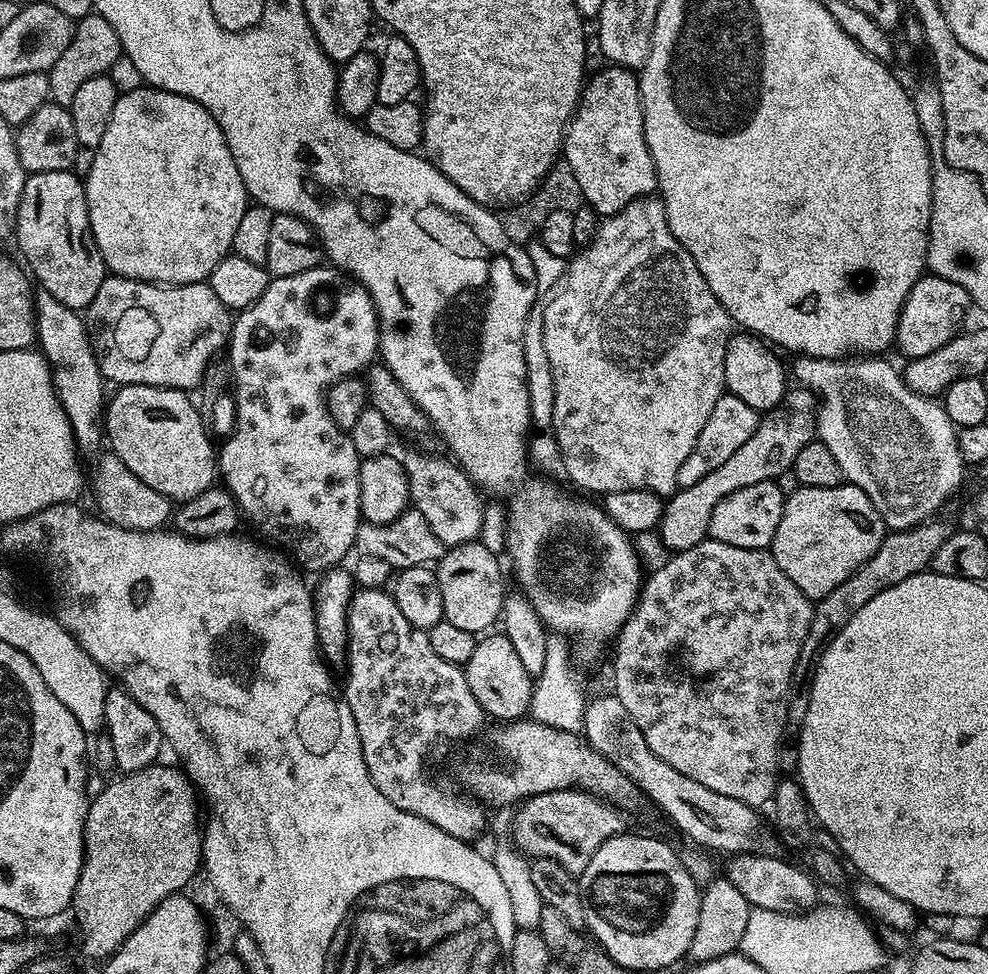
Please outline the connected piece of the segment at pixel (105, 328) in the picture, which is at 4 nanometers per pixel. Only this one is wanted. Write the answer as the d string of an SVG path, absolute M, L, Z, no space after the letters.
M115 274L105 275L102 286L98 286L98 294L94 294L94 302L86 309L86 320L88 326L88 337L92 340L92 349L96 355L96 361L105 381L113 385L123 386L126 384L145 384L146 386L162 386L163 388L183 388L192 390L192 387L204 376L208 363L216 355L225 351L226 345L232 335L233 313L222 302L218 302L218 294L206 282L198 284L147 284L145 280L131 280L125 276Z

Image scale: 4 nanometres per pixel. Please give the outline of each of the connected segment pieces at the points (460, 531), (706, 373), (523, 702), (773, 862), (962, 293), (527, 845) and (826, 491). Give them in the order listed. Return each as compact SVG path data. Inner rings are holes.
M428 452L403 453L404 469L408 475L408 498L411 507L421 512L427 525L445 546L470 544L482 530L486 504L480 501L481 489L472 483L463 468L444 456L431 456Z
M645 198L630 202L618 214L601 219L600 229L588 244L583 245L567 261L562 286L552 293L544 311L544 329L542 343L546 345L546 358L550 358L550 371L554 373L554 414L550 435L556 441L560 457L564 463L563 475L569 476L580 488L588 492L625 492L626 490L642 490L653 493L661 498L671 497L677 491L676 479L678 469L690 450L694 450L694 442L698 442L698 434L702 434L702 426L706 426L706 418L710 418L710 410L714 410L714 402L725 395L724 363L726 362L726 346L728 339L734 335L734 325L731 316L718 302L714 290L702 278L702 270L690 258L686 246L674 238L668 225L664 201L659 198ZM612 292L610 300L604 300ZM600 304L606 304L602 312L594 320L586 320L582 314Z
M488 634L477 639L474 655L470 657L468 664L463 665L464 677L470 682L470 690L474 698L478 698L478 702L484 707L489 717L497 716L495 719L500 722L519 720L531 709L534 677L526 674L521 660L518 659L518 654L514 651L514 646L510 646L510 638L506 638L503 634L492 635Z
M736 854L728 864L726 878L742 890L742 898L753 908L778 911L782 913L805 913L817 903L818 884L807 871L795 868L792 864L780 860L779 855L762 856L759 854Z
M931 274L921 276L918 282L914 282L900 311L895 351L900 351L908 360L917 360L926 358L926 354L934 354L934 350L942 350L942 346L959 336L965 327L964 315L968 308L970 309L968 295L966 290L962 290L962 286L958 286L958 282L950 282Z
M563 788L530 796L516 810L510 840L528 858L550 858L566 866L566 870L579 874L590 866L590 858L594 858L602 842L625 831L619 810L615 803L581 788Z
M847 482L829 488L806 488L801 486L798 494L787 497L784 502L784 517L778 522L770 551L774 562L782 566L782 574L802 590L809 600L815 602L826 598L834 586L842 586L854 570L858 570L882 546L886 535L886 525L878 510L870 502L868 495L858 486Z

